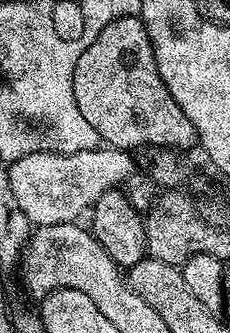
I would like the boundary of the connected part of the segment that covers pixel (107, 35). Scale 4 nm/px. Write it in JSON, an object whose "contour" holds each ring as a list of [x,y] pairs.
{"contour":[[[124,16],[104,27],[99,38],[85,50],[76,65],[73,93],[76,94],[76,106],[80,106],[80,114],[84,114],[85,120],[95,128],[103,145],[127,150],[195,147],[196,137],[192,122],[188,122],[188,114],[180,110],[176,98],[172,98],[168,86],[164,86],[164,78],[160,78],[148,30],[137,16]]]}

